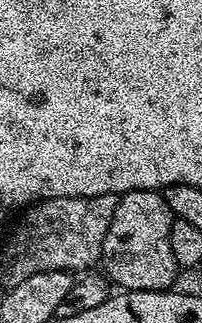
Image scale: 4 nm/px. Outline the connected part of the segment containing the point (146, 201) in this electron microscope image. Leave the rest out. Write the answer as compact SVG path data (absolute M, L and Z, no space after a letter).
M129 191L118 196L103 242L102 274L123 291L168 290L177 272L173 249L169 245L172 222L169 205L158 191Z

